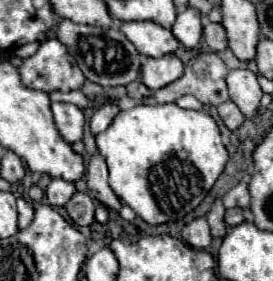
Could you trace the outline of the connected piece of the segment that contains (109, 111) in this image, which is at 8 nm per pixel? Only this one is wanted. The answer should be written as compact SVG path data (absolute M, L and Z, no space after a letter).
M103 105L103 107L99 107L95 111L95 115L91 117L91 131L93 131L93 135L99 135L101 131L105 131L119 111L121 109L117 105Z

